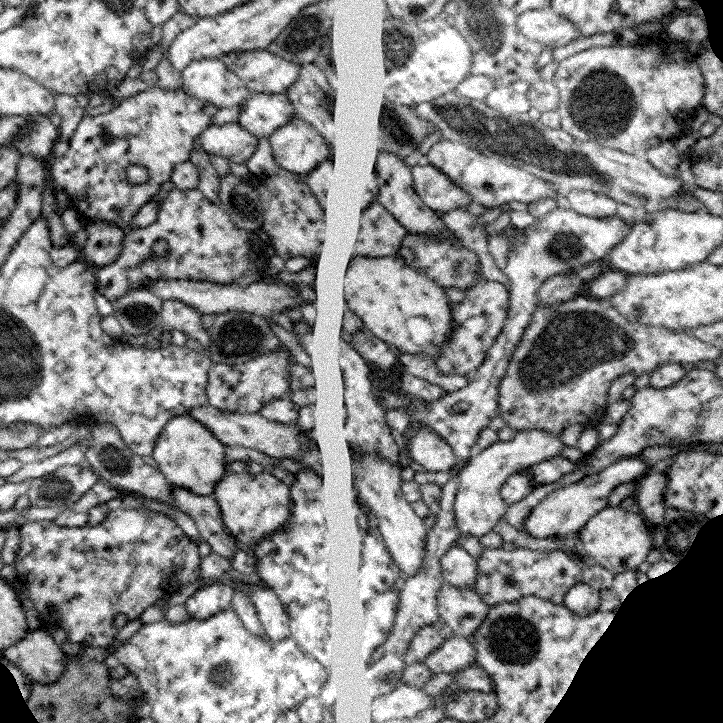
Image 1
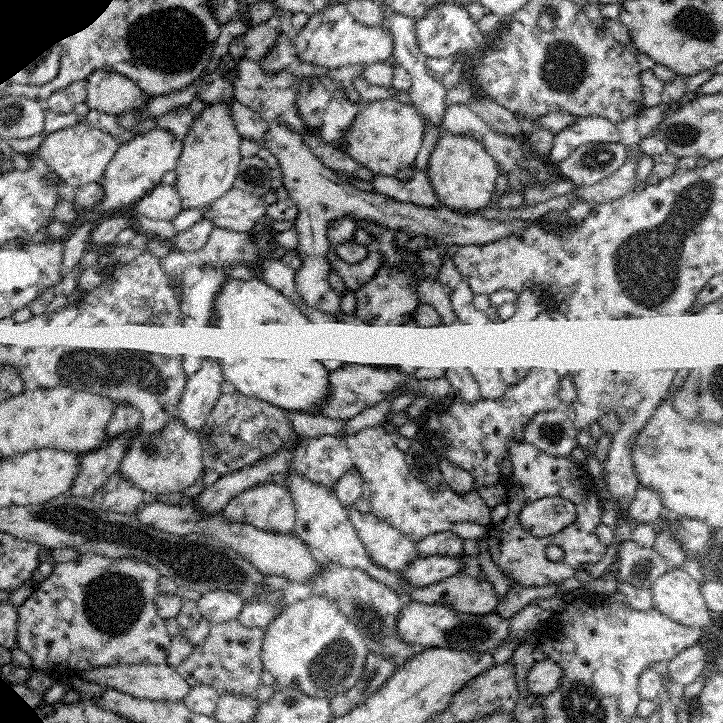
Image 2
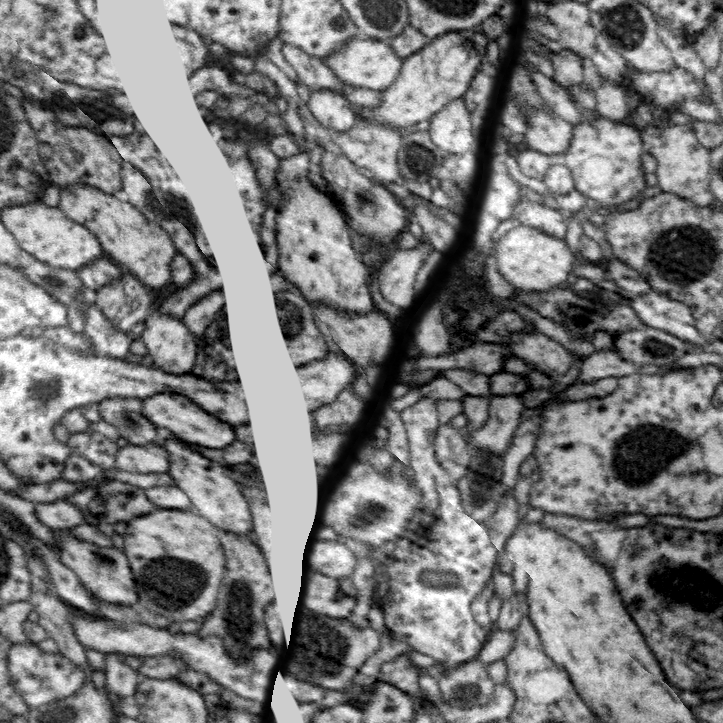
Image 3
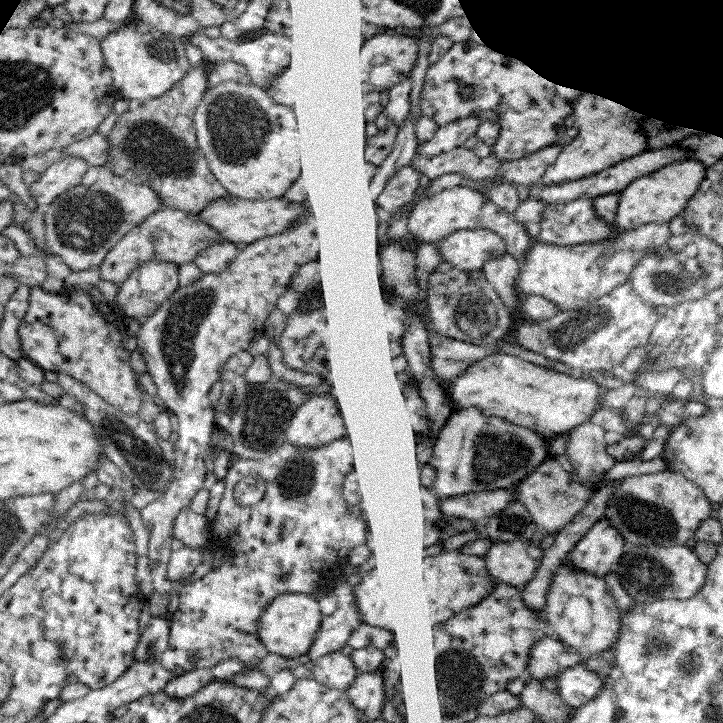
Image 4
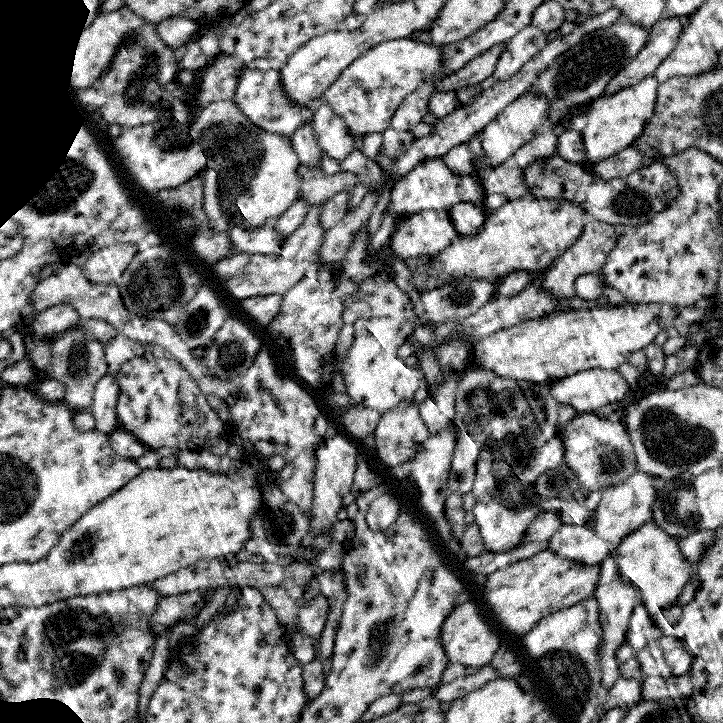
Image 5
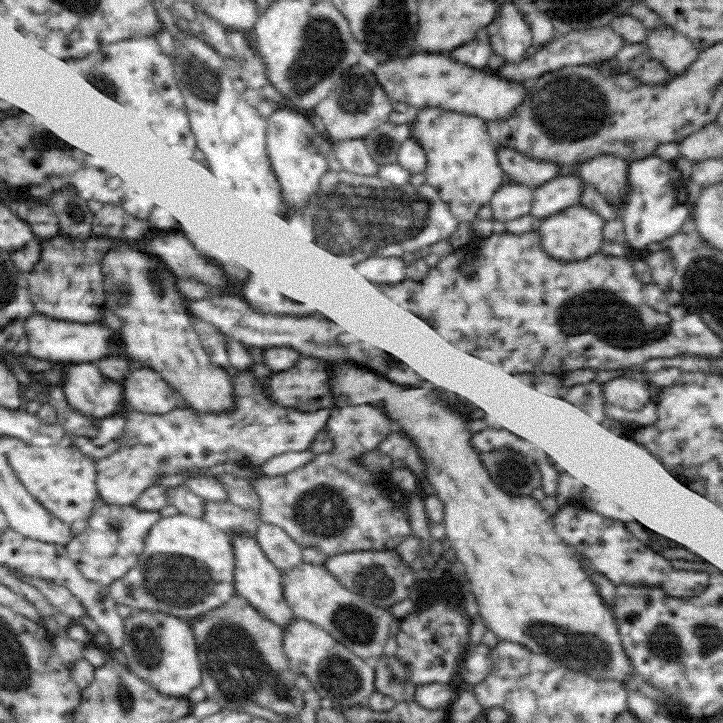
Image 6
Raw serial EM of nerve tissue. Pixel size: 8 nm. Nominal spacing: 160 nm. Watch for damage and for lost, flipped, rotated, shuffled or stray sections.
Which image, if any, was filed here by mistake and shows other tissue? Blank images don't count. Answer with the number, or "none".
none

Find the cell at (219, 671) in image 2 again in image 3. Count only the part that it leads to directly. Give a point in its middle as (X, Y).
(118, 501)

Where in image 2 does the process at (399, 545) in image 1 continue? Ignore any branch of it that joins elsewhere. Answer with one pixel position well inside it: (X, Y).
(323, 198)

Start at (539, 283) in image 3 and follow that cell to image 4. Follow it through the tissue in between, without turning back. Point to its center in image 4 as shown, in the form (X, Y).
(287, 627)

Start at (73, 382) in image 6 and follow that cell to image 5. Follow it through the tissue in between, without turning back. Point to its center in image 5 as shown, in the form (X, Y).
(429, 185)

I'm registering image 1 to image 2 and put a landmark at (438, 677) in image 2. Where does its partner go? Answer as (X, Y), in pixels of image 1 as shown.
(245, 11)

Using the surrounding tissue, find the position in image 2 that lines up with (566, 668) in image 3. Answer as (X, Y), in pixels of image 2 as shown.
(696, 510)

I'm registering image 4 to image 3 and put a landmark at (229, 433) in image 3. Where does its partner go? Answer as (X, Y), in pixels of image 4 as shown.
(393, 256)

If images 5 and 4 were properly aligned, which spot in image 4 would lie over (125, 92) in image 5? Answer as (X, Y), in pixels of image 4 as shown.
(141, 5)

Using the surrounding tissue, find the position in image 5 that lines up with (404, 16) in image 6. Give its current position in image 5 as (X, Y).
(678, 534)

